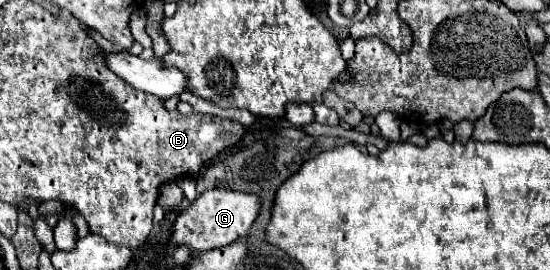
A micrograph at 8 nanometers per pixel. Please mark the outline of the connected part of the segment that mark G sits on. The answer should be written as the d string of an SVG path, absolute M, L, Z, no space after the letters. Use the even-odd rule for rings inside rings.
M211 189L201 193L187 209L183 209L173 225L173 233L169 239L171 247L185 245L191 251L209 251L209 249L219 249L227 247L233 241L241 239L247 235L249 227L253 225L257 213L259 213L261 201L255 195L247 193L231 193L225 189Z

